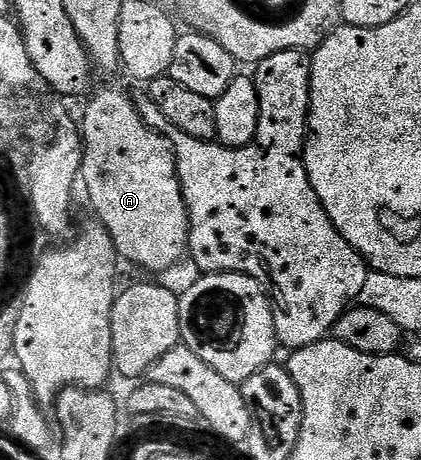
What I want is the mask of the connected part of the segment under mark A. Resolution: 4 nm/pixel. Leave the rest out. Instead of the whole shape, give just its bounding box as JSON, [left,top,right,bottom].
[80,91,190,273]

